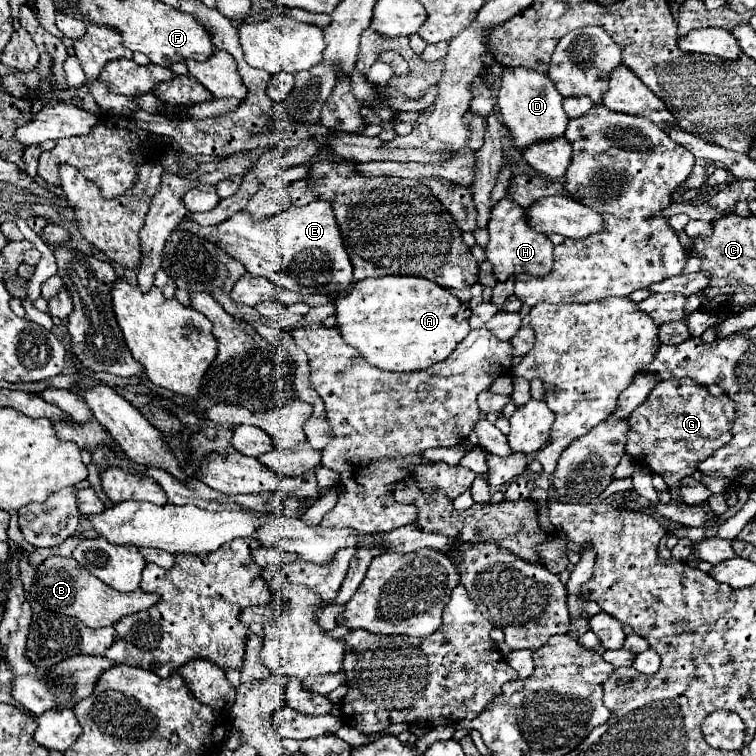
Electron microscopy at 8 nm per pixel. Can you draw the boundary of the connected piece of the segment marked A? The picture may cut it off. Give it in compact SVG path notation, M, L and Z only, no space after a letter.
M386 275L376 279L366 279L354 283L352 291L336 301L336 325L348 345L354 345L366 361L378 369L386 371L422 371L434 363L444 361L452 349L470 333L468 321L456 321L456 311L460 301L448 293L448 289L422 279L408 275Z

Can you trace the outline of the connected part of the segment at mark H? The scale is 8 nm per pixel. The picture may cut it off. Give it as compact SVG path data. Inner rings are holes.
M500 199L492 207L492 215L490 215L490 223L488 223L490 241L486 247L486 257L494 267L494 275L498 282L506 281L508 277L512 277L516 273L548 275L552 271L554 245L544 233L538 233L536 229L532 229L530 221L526 221L526 219L528 219L526 211L510 199Z

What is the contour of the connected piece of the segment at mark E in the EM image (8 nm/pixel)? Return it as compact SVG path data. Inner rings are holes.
M312 201L304 207L290 205L286 211L260 221L252 219L246 209L212 227L202 227L190 219L184 219L178 229L222 247L222 251L240 261L250 275L266 277L278 287L290 291L304 295L328 295L330 291L340 291L352 283L352 265L328 201Z

